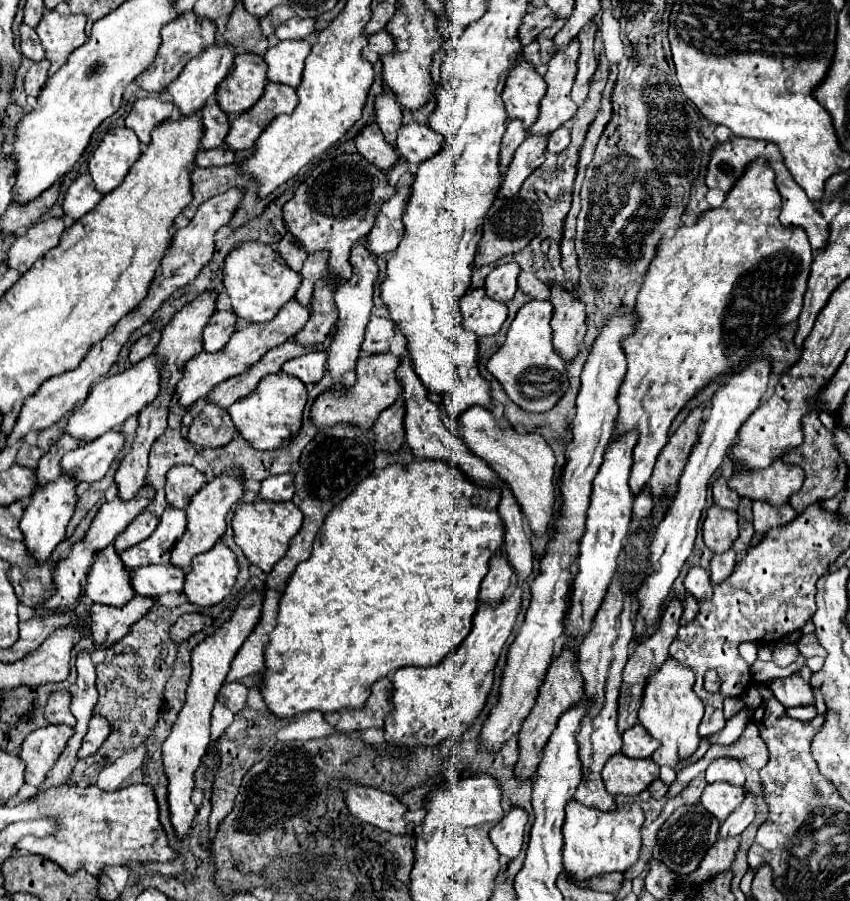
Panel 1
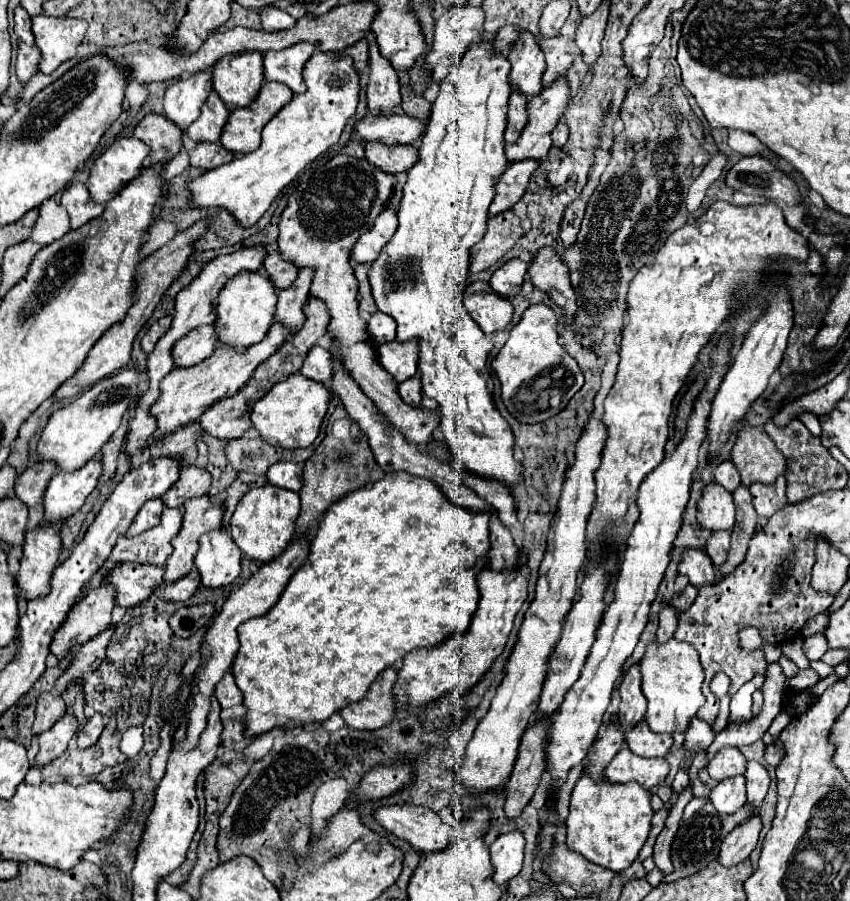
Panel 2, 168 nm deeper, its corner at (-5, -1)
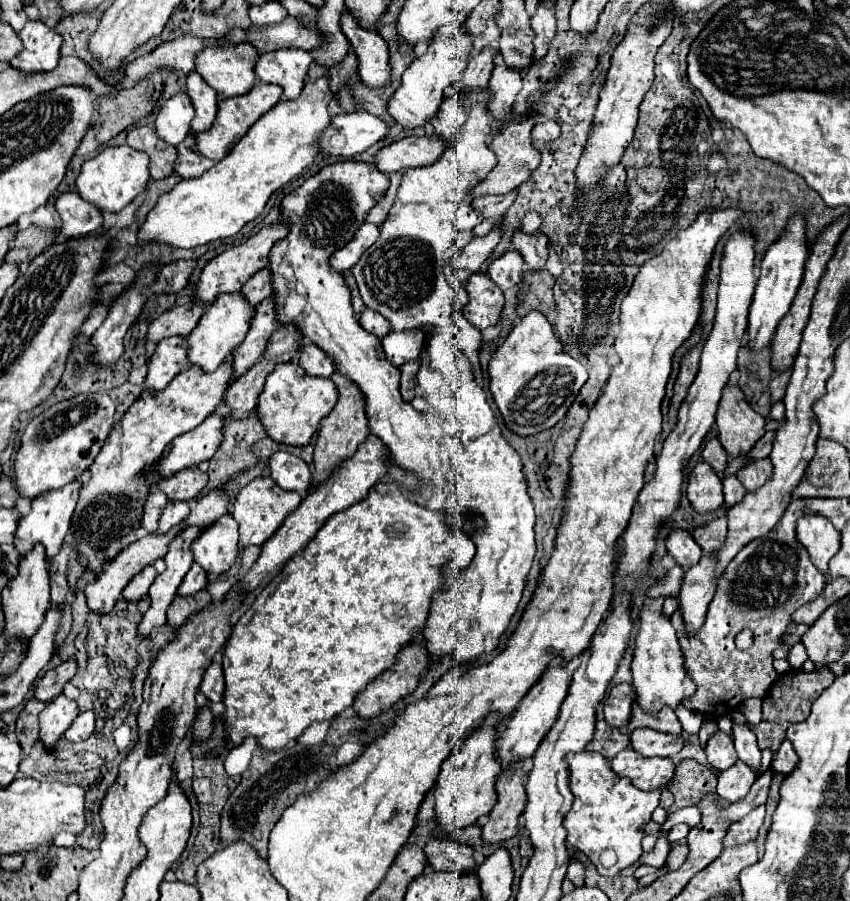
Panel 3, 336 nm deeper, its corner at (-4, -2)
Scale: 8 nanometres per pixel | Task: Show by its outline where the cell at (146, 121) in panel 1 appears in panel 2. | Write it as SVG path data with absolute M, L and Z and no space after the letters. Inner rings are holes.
M159 113L145 115L135 127L133 135L151 149L151 165L169 161L181 149L181 129L177 129L177 125L173 125L165 115Z

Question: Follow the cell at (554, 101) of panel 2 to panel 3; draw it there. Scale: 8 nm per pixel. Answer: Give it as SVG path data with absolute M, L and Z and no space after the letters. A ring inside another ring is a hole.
M536 114L530 116L524 122L506 124L502 128L502 134L492 138L490 150L496 154L498 162L488 172L488 178L484 178L484 182L480 182L480 186L476 186L476 190L472 190L474 198L486 196L486 194L508 194L510 190L518 188L520 182L524 182L532 174L532 170L536 170L536 166L540 164L540 152L532 146L532 138L530 138L530 132L532 132L534 124L536 124Z

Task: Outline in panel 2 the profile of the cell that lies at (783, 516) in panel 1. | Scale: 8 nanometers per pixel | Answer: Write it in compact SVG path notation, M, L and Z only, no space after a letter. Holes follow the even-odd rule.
M779 477L773 487L771 485L761 485L755 483L749 487L751 495L753 495L753 503L755 503L755 511L761 519L769 519L773 513L781 511L789 501L785 497L785 487L787 481L783 477Z

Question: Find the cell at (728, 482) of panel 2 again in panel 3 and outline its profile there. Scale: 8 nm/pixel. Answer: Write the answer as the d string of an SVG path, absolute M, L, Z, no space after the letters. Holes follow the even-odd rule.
M718 438L706 440L706 446L704 446L704 450L702 450L702 456L704 456L704 460L716 470L716 474L722 474L722 472L724 472L726 462L728 462L728 456L726 456L726 450L720 446Z

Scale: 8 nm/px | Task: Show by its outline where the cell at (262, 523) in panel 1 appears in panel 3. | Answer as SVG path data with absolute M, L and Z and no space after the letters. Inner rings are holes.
M254 478L250 484L246 484L236 500L234 500L234 508L232 508L232 518L240 524L240 546L248 546L248 544L256 544L262 546L284 522L284 518L302 502L302 496L298 492L286 492L280 490L280 486L276 486L276 482L272 482L272 478Z

